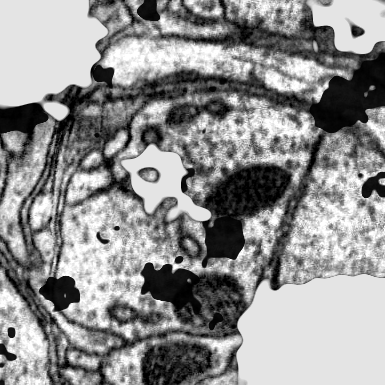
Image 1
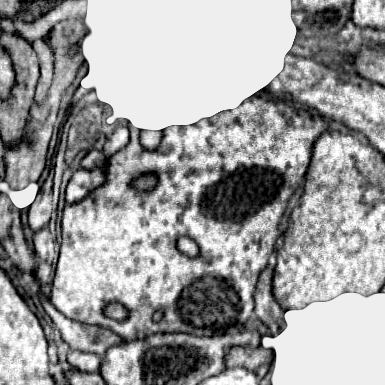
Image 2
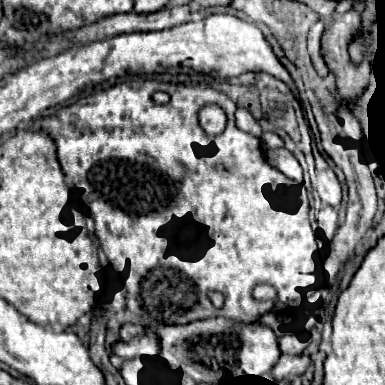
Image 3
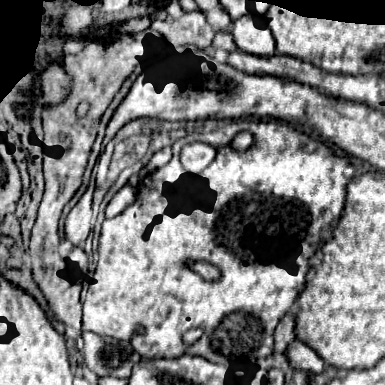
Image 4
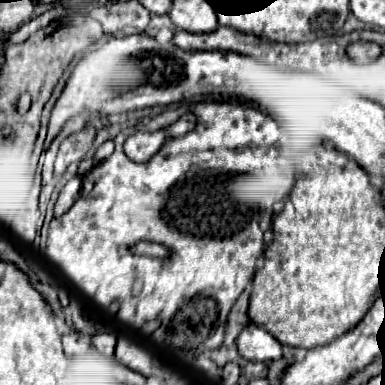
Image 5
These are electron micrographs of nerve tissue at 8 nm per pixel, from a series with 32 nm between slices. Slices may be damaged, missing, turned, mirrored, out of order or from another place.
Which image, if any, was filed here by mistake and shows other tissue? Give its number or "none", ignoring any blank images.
none

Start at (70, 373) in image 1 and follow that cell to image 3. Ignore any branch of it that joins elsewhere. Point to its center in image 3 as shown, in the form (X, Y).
(295, 365)

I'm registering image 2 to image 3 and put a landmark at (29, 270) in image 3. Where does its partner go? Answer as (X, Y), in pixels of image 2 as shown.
(344, 271)

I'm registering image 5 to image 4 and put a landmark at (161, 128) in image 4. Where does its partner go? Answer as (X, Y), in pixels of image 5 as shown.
(103, 120)

